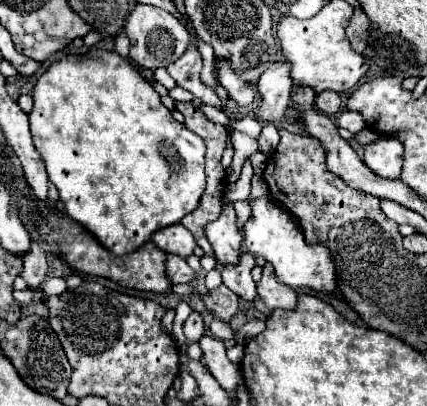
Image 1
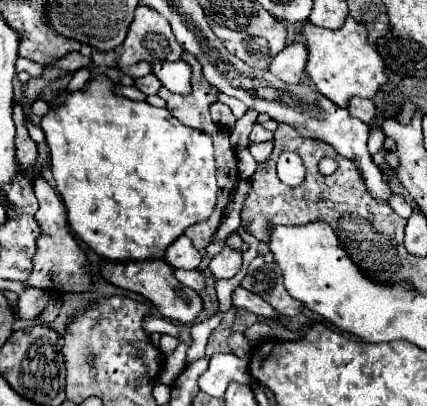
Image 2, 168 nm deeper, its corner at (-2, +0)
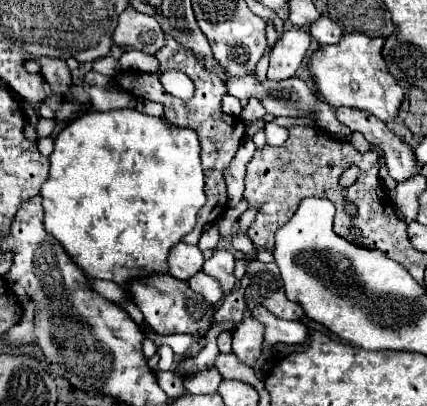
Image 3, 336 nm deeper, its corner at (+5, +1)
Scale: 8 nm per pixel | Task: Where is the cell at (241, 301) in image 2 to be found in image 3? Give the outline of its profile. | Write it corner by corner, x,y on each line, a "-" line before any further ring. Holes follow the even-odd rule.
254,307
252,317
258,319
266,329
266,349
270,349
274,343
288,343
288,345
302,345
306,341
308,329
300,321
284,321
272,315
266,307

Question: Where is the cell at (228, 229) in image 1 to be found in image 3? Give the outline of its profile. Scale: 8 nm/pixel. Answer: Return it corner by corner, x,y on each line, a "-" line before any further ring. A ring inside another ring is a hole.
214,251
214,255
210,259
206,259
204,263
204,273
218,279
222,289
226,293
230,293
236,285
234,279
234,255
228,251

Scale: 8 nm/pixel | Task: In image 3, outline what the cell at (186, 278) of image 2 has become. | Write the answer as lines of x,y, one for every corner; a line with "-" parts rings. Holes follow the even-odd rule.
198,273
198,275
194,275
194,277
190,277
188,279
188,285
192,287
192,291
196,291
196,293
200,293
206,301
210,301
210,303
218,303
218,301
222,301
222,297
224,297
224,291
222,291
222,287
220,287
220,283
216,283
216,279
212,279
212,277
208,277
206,273

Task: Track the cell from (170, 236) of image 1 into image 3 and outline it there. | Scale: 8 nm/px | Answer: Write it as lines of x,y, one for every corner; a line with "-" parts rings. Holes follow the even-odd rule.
178,243
168,257
170,275
174,275
180,281
186,281
198,271
202,271
202,263
204,263
202,251
196,245
186,245
186,243

